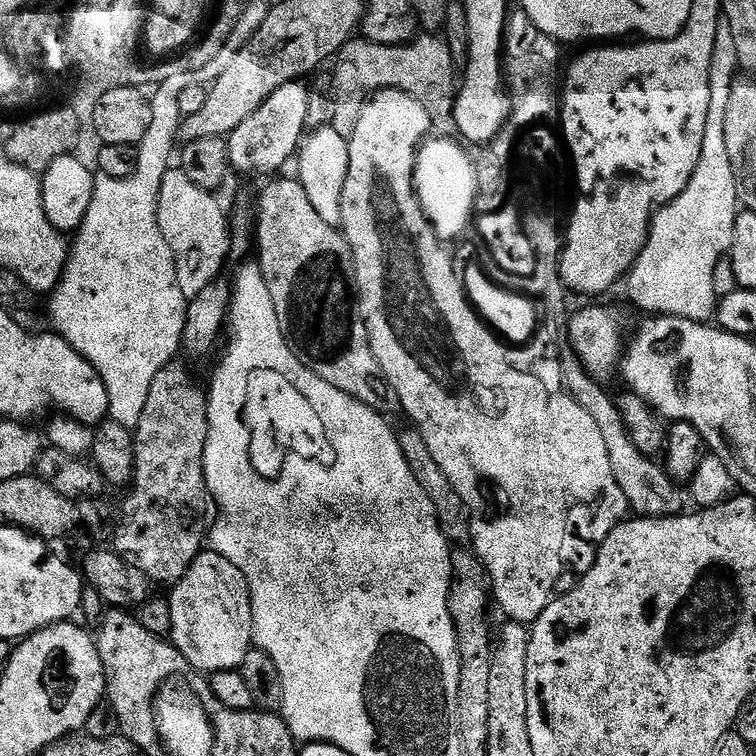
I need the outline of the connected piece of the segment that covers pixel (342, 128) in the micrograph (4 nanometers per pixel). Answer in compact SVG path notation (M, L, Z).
M420 34L411 44L395 44L394 46L372 44L363 38L353 38L335 57L335 64L337 105L330 126L338 134L352 136L354 126L358 122L365 104L377 92L385 92L388 88L405 92L410 98L420 102L426 110L426 114L430 114L433 129L437 133L448 134L455 129L456 119L452 115L456 109L458 67L452 61L446 40L439 35Z

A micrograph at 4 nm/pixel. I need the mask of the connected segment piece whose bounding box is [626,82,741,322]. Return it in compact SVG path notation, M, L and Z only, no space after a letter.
M713 83L710 114L706 114L706 138L702 138L702 158L698 158L698 166L686 190L682 190L680 196L655 213L648 240L635 266L627 274L628 296L642 311L648 312L644 314L677 316L701 322L711 321L716 315L718 297L714 290L714 266L718 266L718 262L729 255L738 209L741 207L740 195L736 192L734 166L730 166L730 154L726 150L726 106L731 89L731 83Z

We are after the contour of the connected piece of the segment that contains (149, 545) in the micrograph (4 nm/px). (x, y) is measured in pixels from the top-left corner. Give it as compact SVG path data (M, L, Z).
M173 362L166 365L150 382L150 394L146 394L146 410L142 410L142 418L138 418L138 426L134 429L136 437L136 474L134 483L131 485L128 497L124 500L124 513L118 516L118 523L114 528L114 551L123 558L130 566L142 570L149 581L160 584L175 585L190 570L190 566L199 558L202 549L206 544L206 524L204 528L204 515L208 512L210 505L210 493L208 490L208 473L204 470L204 455L206 454L206 438L208 437L208 392L200 389L198 381L192 377L192 372L181 362Z

